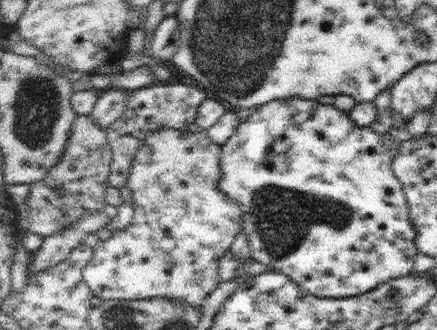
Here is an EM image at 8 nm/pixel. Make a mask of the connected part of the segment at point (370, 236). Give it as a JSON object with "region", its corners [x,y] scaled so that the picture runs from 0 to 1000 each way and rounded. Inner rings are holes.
{"region":[[[666,291],[666,297],[638,300],[629,315],[611,312],[584,327],[584,339],[551,373],[547,394],[519,436],[510,439],[508,506],[513,536],[506,545],[506,570],[556,624],[561,648],[558,703],[570,709],[577,739],[577,773],[590,791],[675,845],[707,885],[721,885],[739,903],[803,903],[826,897],[840,885],[863,879],[872,861],[890,848],[918,842],[941,830],[945,788],[954,770],[954,715],[945,676],[936,661],[936,621],[922,579],[922,558],[899,524],[897,497],[904,473],[913,467],[913,421],[899,421],[890,403],[858,400],[854,388],[822,379],[801,336],[789,336],[771,315],[739,315],[728,300]]]}

